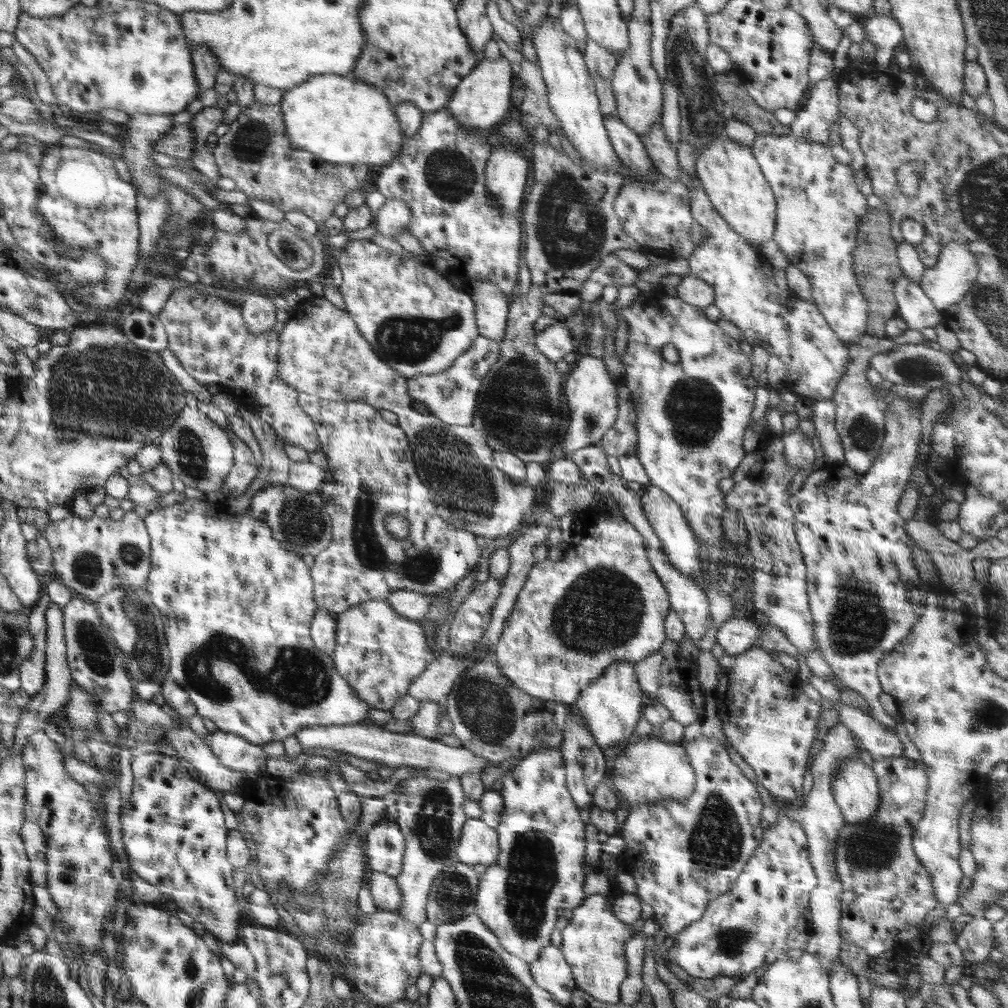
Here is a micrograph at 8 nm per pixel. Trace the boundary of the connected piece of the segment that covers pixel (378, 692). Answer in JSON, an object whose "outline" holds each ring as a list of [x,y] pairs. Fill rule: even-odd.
{"outline":[[[387,599],[367,600],[349,608],[336,616],[336,626],[337,643],[331,655],[335,669],[371,708],[390,710],[401,696],[408,694],[412,681],[429,663],[424,627],[418,621],[404,618],[401,614],[394,612]]]}

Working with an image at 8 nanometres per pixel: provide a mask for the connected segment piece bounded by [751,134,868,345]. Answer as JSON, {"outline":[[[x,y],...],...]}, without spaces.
{"outline":[[[774,134],[758,135],[751,146],[777,205],[773,239],[787,262],[808,275],[812,303],[844,344],[867,335],[868,304],[855,275],[853,252],[857,226],[867,213],[866,197],[858,190],[852,167],[840,164],[826,143]]]}

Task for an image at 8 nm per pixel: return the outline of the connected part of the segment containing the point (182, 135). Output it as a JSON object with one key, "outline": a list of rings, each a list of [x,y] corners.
{"outline":[[[182,123],[169,128],[165,135],[153,144],[153,148],[156,152],[162,152],[162,154],[189,160],[194,156],[194,143],[195,134],[193,134],[193,130],[191,130],[189,124]]]}

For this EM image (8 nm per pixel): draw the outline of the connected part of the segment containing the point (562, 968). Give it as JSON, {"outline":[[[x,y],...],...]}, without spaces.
{"outline":[[[550,944],[541,949],[539,957],[529,964],[529,971],[540,988],[547,990],[560,1004],[568,1006],[576,986],[571,966],[559,948]]]}

